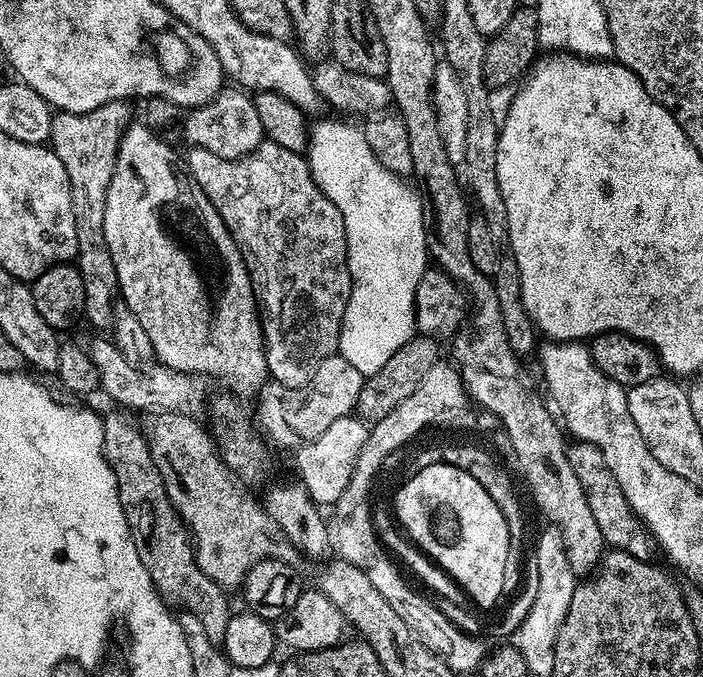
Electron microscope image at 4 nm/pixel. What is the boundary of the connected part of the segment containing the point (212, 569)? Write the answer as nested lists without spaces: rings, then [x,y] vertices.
[[[157,412],[151,417],[152,425],[146,428],[150,454],[154,458],[154,466],[158,466],[158,474],[162,474],[162,482],[166,486],[166,494],[176,508],[176,513],[184,519],[188,526],[190,539],[196,553],[196,564],[225,590],[239,589],[243,585],[246,574],[258,562],[263,560],[281,560],[295,565],[301,559],[300,551],[286,538],[286,534],[270,518],[259,499],[247,500],[241,481],[226,466],[220,456],[220,449],[213,433],[208,432],[199,423],[197,417],[187,416],[181,412]]]

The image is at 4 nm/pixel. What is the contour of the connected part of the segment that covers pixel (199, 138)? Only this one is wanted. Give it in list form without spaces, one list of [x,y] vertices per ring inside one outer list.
[[[236,86],[225,87],[210,102],[200,108],[191,109],[183,117],[183,128],[184,136],[191,147],[210,150],[210,154],[218,154],[218,158],[227,160],[249,156],[260,145],[260,141],[265,139],[262,121],[254,110],[252,96]]]

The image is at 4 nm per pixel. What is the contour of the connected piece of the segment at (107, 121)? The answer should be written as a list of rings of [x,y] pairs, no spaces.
[[[115,100],[98,110],[89,112],[57,111],[52,118],[50,147],[58,154],[62,166],[66,166],[66,178],[70,182],[70,198],[74,206],[74,226],[78,230],[78,250],[74,261],[82,274],[82,286],[86,290],[84,316],[92,320],[111,321],[114,316],[112,299],[117,299],[118,285],[114,258],[106,246],[104,219],[106,218],[106,190],[114,174],[114,162],[120,139],[130,123],[129,105]]]

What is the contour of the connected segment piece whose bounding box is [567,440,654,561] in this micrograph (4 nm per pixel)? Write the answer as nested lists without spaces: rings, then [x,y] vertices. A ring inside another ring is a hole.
[[[585,440],[569,443],[567,450],[568,461],[570,466],[574,466],[574,474],[578,474],[578,482],[582,482],[582,490],[586,490],[586,502],[590,502],[590,511],[598,522],[598,530],[602,530],[605,545],[639,560],[651,561],[652,548],[654,550],[652,534],[632,513],[630,502],[626,502],[626,494],[622,494],[622,486],[618,486],[614,474],[610,474],[610,466],[606,466],[606,458],[602,458],[602,450]]]

